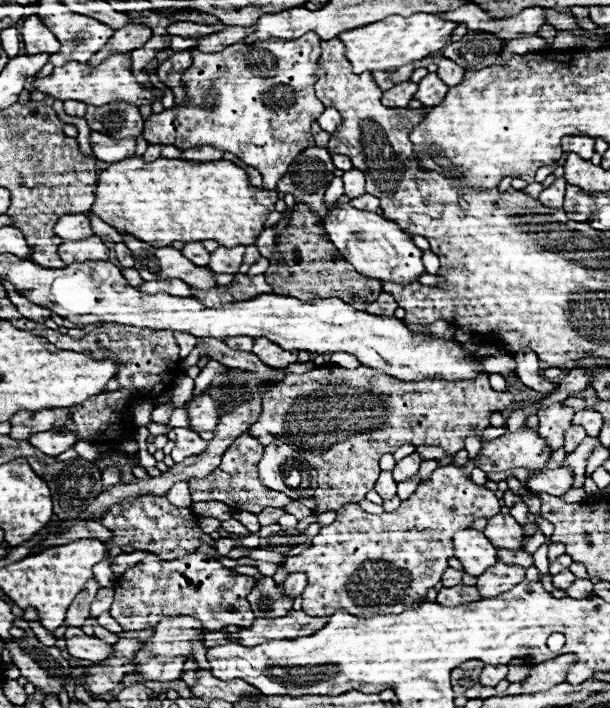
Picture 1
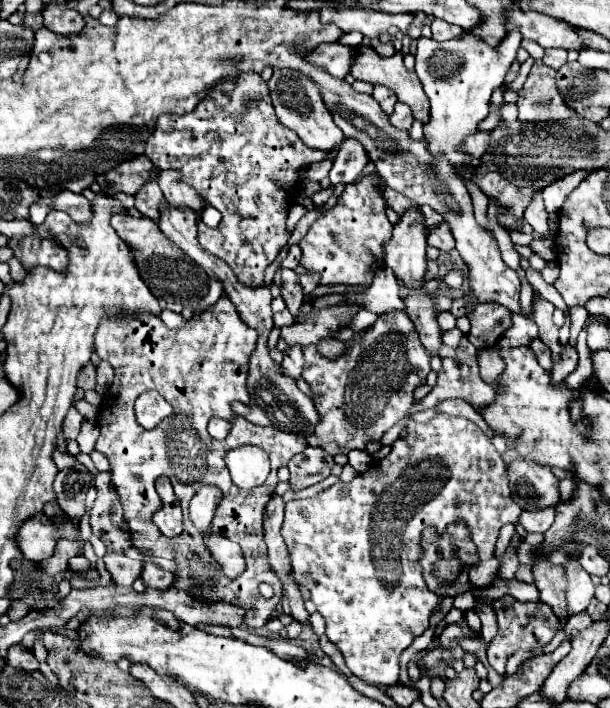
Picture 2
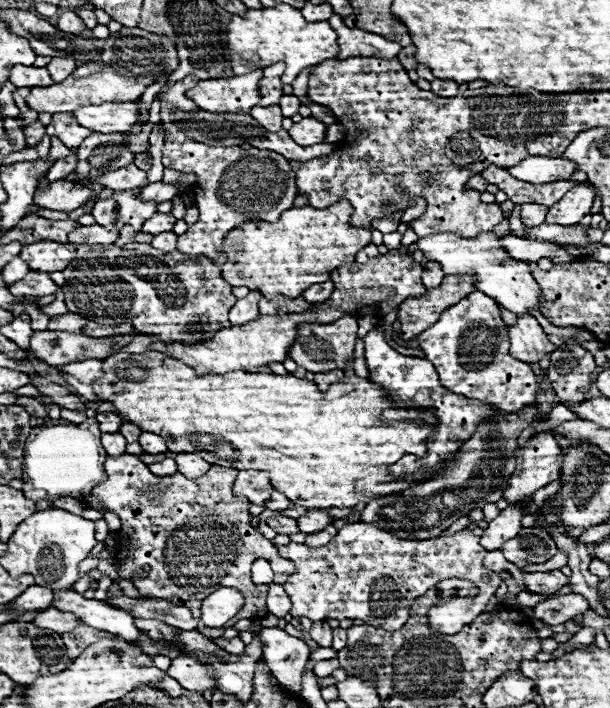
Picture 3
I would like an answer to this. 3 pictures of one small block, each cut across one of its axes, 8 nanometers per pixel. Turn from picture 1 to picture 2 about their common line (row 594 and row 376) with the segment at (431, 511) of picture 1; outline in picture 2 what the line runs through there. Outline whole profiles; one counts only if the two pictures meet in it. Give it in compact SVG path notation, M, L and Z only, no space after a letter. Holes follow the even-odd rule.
M390 312L380 314L376 324L364 334L362 340L346 342L348 350L338 360L326 360L318 354L316 346L304 348L304 370L302 378L312 388L314 406L320 414L320 422L312 436L306 438L308 446L318 446L326 450L330 456L348 454L350 450L364 450L368 440L380 440L384 432L388 432L400 418L406 416L410 406L414 404L414 390L422 384L422 380L430 372L430 352L422 346L418 332L406 316L406 312Z

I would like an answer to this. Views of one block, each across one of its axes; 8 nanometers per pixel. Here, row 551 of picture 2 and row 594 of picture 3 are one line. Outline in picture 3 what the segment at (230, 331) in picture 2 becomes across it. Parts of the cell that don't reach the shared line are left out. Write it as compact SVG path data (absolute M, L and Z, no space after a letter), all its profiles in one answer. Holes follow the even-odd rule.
M122 454L118 458L108 456L106 470L108 480L94 486L92 496L96 496L106 512L114 512L122 520L122 528L118 532L120 548L116 558L120 562L116 580L134 582L138 578L136 572L140 568L148 568L148 576L140 582L140 596L166 598L170 602L176 600L176 604L186 604L192 596L208 592L208 588L236 586L246 598L246 610L266 610L268 584L252 584L252 562L266 558L274 568L276 584L284 584L286 578L296 572L296 566L278 554L274 542L264 538L258 528L250 526L250 502L246 498L232 496L230 488L238 474L236 468L222 468L216 464L208 470L208 474L196 480L188 480L180 472L168 478L158 478L138 456Z

